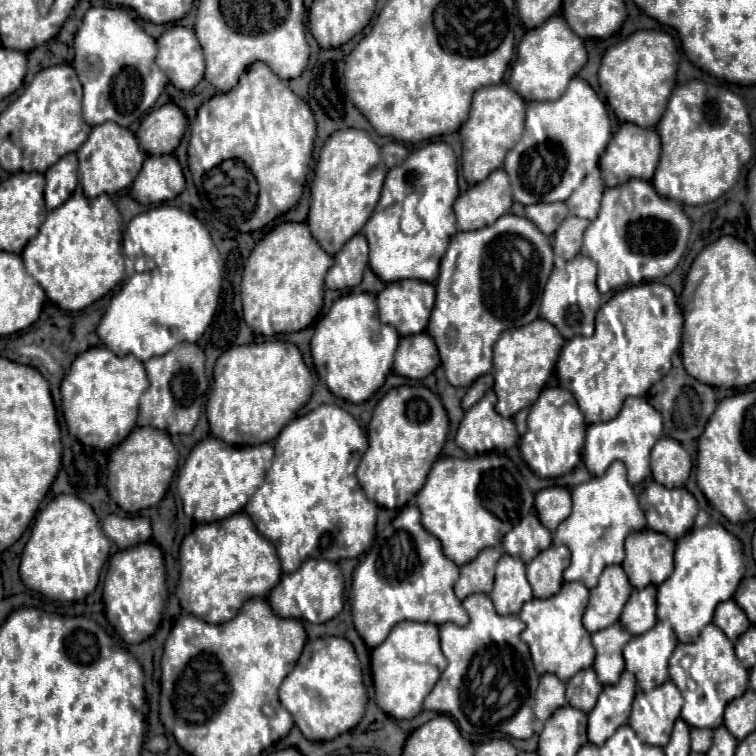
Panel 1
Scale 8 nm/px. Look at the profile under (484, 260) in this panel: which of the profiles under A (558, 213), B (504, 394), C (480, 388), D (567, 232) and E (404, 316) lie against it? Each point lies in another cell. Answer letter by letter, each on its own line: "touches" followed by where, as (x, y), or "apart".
A: touches (537, 227)
B: touches (501, 333)
C: touches (477, 378)
D: touches (552, 247)
E: touches (433, 307)

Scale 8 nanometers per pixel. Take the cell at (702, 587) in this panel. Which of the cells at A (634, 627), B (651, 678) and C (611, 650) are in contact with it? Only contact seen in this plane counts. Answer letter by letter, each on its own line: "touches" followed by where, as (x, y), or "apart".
A: touches (656, 603)
B: touches (670, 625)
C: apart

